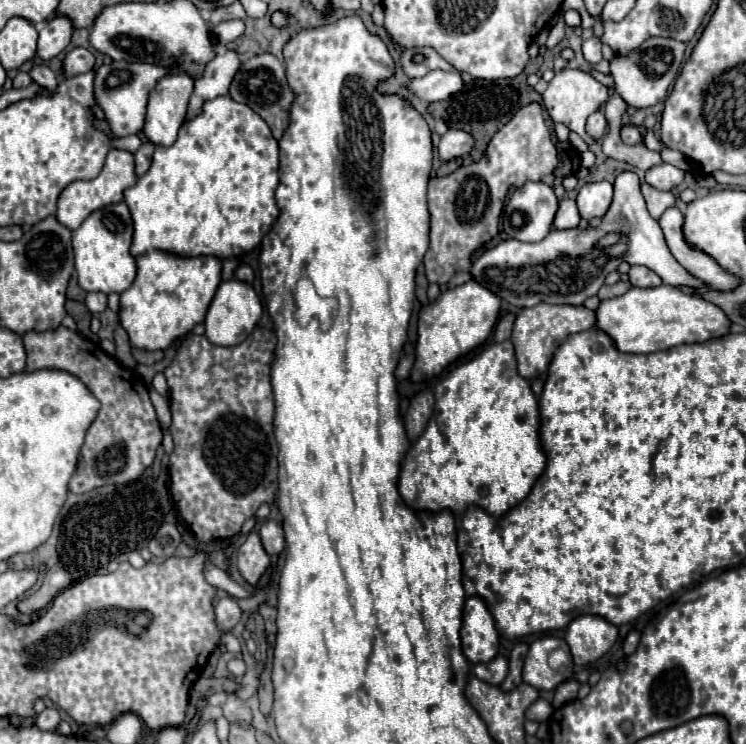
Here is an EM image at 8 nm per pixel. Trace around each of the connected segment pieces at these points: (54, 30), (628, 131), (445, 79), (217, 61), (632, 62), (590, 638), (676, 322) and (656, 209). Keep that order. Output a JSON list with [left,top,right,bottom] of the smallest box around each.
[[37,17,71,61],[621,125,643,145],[407,71,463,103],[187,51,239,121],[611,37,685,107],[565,615,617,665],[595,285,729,355],[641,183,675,219]]

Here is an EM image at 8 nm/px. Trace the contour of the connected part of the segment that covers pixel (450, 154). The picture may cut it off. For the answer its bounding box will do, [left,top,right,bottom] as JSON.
[437,129,473,163]

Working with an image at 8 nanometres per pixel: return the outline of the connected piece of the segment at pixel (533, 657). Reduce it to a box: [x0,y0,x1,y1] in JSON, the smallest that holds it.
[523,637,569,689]

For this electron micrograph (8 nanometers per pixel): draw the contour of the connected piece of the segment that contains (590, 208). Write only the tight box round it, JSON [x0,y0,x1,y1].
[577,181,613,221]

